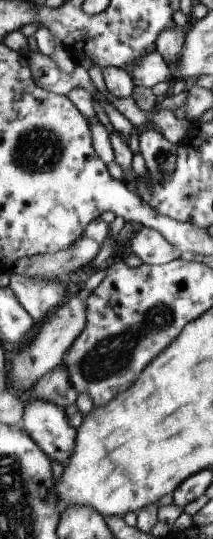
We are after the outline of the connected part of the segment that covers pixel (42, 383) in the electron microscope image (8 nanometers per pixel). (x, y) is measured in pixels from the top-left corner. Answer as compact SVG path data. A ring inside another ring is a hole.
M62 364L57 368L53 368L53 370L49 370L49 373L45 374L31 390L30 398L53 402L55 406L63 409L69 404L74 404L77 392L69 382L67 368Z

